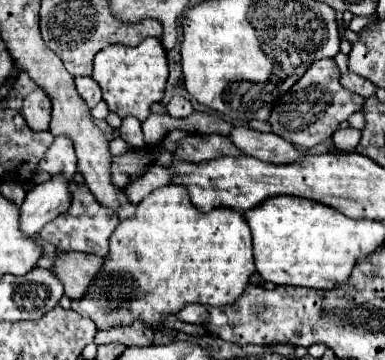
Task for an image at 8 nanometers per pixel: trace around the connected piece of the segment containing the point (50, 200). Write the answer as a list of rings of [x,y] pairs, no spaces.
[[[50,179],[48,183],[36,185],[20,207],[20,231],[28,237],[40,233],[40,229],[52,221],[60,211],[70,205],[70,191],[66,179]]]

